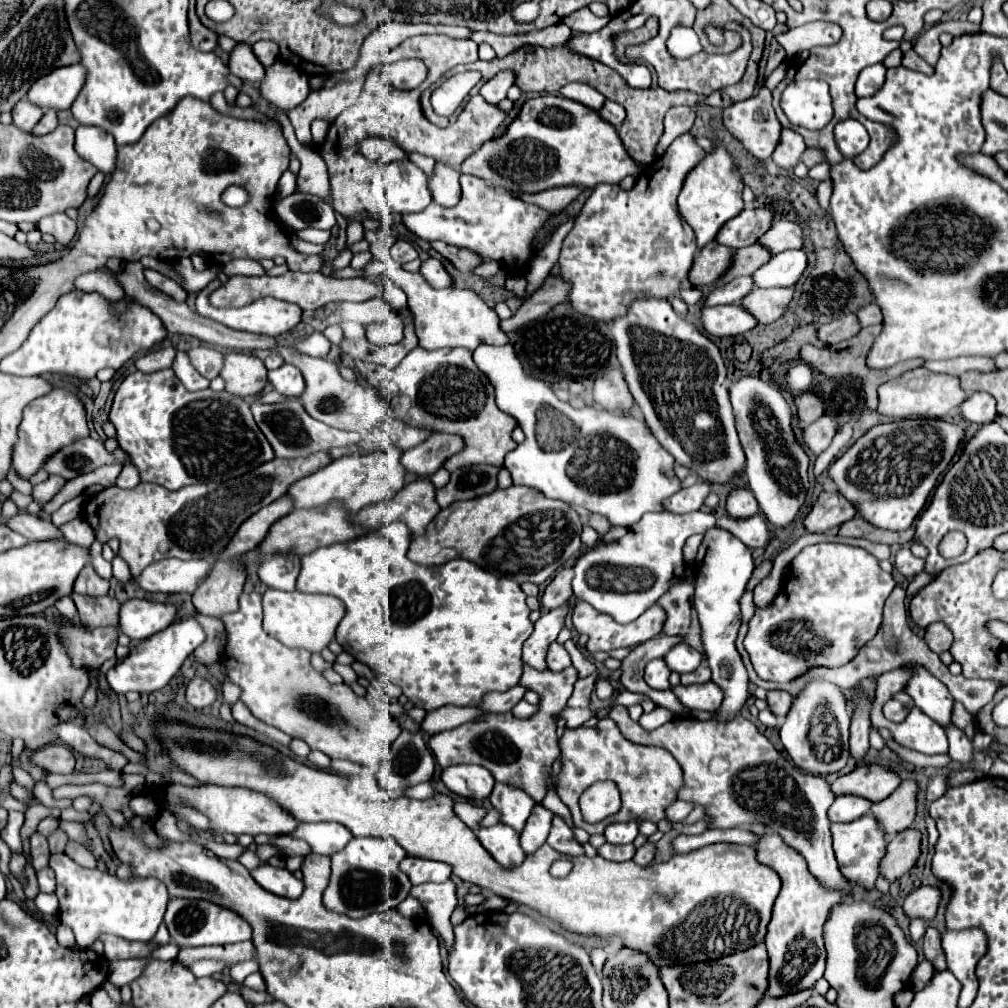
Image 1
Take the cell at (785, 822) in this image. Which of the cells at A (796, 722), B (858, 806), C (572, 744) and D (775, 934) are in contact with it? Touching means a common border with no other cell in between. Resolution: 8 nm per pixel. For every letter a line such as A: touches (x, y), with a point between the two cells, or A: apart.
A: touches (803, 770)
B: touches (828, 809)
C: touches (651, 746)
D: touches (805, 861)

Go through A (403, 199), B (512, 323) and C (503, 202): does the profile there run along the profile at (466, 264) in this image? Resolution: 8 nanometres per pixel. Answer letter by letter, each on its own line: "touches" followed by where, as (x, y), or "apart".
A: apart
B: apart
C: touches (458, 247)

